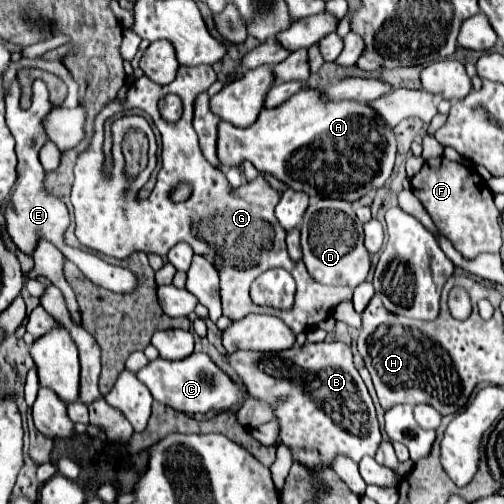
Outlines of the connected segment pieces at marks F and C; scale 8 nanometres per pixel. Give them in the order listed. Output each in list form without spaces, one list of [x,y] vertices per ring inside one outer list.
[[[437,157],[425,161],[423,169],[411,179],[411,187],[425,211],[431,215],[439,233],[447,237],[461,255],[475,257],[479,253],[495,253],[501,249],[501,213],[493,205],[491,189],[477,171],[469,171],[461,163]]]
[[[193,353],[183,361],[165,361],[165,359],[149,361],[149,365],[137,373],[137,379],[147,385],[155,401],[175,411],[183,411],[187,415],[207,413],[211,409],[217,411],[229,409],[235,403],[241,403],[247,395],[245,389],[237,387],[205,353]]]

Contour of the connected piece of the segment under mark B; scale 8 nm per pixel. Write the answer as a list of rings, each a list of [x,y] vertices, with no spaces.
[[[305,343],[275,353],[259,353],[247,349],[229,353],[227,359],[251,397],[263,399],[267,403],[275,403],[279,397],[285,399],[281,405],[277,405],[275,415],[281,423],[281,443],[291,447],[295,461],[301,461],[307,467],[331,467],[331,461],[337,453],[343,453],[353,461],[361,461],[365,455],[375,455],[381,443],[375,407],[361,375],[353,365],[353,355],[345,343]]]

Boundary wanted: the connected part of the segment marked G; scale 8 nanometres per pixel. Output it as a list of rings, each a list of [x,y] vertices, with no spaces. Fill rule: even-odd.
[[[209,65],[181,67],[175,81],[169,85],[159,85],[149,77],[141,77],[129,85],[125,103],[119,103],[115,99],[97,115],[91,147],[79,155],[75,165],[75,183],[71,191],[71,203],[75,213],[75,235],[81,241],[81,245],[117,259],[129,257],[135,249],[165,257],[173,245],[185,241],[193,247],[195,253],[205,255],[205,259],[209,259],[219,269],[223,315],[227,315],[231,321],[239,321],[249,313],[271,313],[281,317],[287,325],[291,325],[295,333],[309,331],[309,327],[329,317],[333,305],[337,305],[343,299],[351,299],[353,291],[347,287],[321,285],[313,281],[313,277],[309,277],[303,261],[293,263],[289,259],[285,247],[285,231],[277,225],[273,215],[273,209],[281,199],[281,193],[273,191],[261,177],[233,191],[225,175],[205,161],[191,121],[193,121],[195,97],[199,93],[205,93],[215,81],[217,81],[217,73]],[[169,93],[179,95],[183,101],[183,115],[175,123],[165,121],[159,113],[159,101]],[[123,109],[141,109],[149,113],[153,117],[155,127],[161,131],[161,139],[163,139],[163,153],[161,153],[163,167],[157,175],[157,185],[153,193],[145,201],[139,201],[137,197],[127,197],[127,199],[115,197],[115,177],[101,173],[99,145],[103,145],[105,121],[115,113],[123,113]],[[179,181],[187,181],[193,185],[193,195],[185,203],[173,203],[167,197],[169,189]],[[273,267],[283,267],[291,271],[297,283],[295,303],[291,309],[261,307],[251,301],[249,295],[251,283],[263,271]]]

